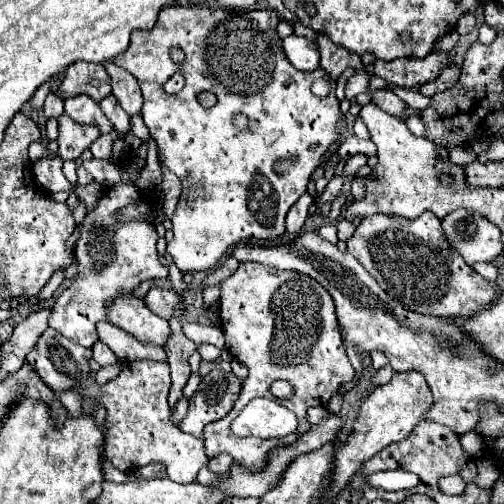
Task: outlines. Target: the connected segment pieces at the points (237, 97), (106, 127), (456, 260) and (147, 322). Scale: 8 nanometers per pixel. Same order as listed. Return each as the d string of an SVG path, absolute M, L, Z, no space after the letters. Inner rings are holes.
M167 6L159 12L159 20L157 24L151 28L151 30L135 30L131 34L131 44L129 48L115 56L115 64L125 68L127 72L131 72L141 90L143 90L143 110L141 110L141 116L151 132L151 136L155 138L159 150L161 150L161 156L163 156L163 164L175 174L179 176L181 180L181 186L183 186L183 192L179 196L179 204L177 204L177 210L175 210L175 216L173 216L173 240L167 244L167 252L169 256L173 258L175 266L181 270L181 272L199 272L199 270L211 270L219 258L223 254L227 254L231 248L235 248L237 244L241 242L249 242L251 238L253 240L277 240L281 236L281 232L285 232L285 214L289 212L289 208L307 192L307 184L311 180L311 174L315 172L317 166L323 164L323 156L325 152L331 148L331 144L335 144L339 140L339 128L337 128L337 120L343 116L341 110L339 110L339 100L335 98L335 82L331 80L331 90L325 98L317 98L313 92L311 92L311 84L317 80L317 78L327 78L327 74L323 72L323 68L317 68L315 72L301 72L301 70L295 70L291 68L289 60L285 58L283 54L283 48L281 48L281 38L277 36L277 24L279 24L279 16L277 12L273 10L253 10L253 12L229 12L229 10L211 10L211 8L191 8L191 6ZM173 48L181 48L185 52L185 60L181 64L175 64L173 58L171 58L171 50ZM175 72L181 72L185 76L185 88L179 92L179 94L165 94L161 90L161 84L171 78L171 74ZM201 88L211 88L215 94L217 94L217 104L213 108L203 108L197 100ZM235 112L245 112L251 120L251 128L249 130L237 130L233 126L233 114Z
M87 95L73 96L64 101L64 112L79 124L99 126L101 132L111 132L111 122L103 116L99 104Z
M429 211L415 219L384 214L363 218L355 234L347 240L347 252L351 252L363 264L363 268L391 298L399 300L407 310L419 314L433 314L441 318L469 318L493 304L497 298L497 284L483 278L461 260L461 256L447 244L440 219Z
M119 294L113 304L107 306L107 320L127 330L141 342L165 346L169 336L167 320L153 314L141 298L131 294Z

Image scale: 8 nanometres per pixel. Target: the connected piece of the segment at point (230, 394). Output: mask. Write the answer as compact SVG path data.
M211 370L189 400L189 412L179 428L187 434L203 438L203 426L223 418L239 396L241 380L233 372Z

